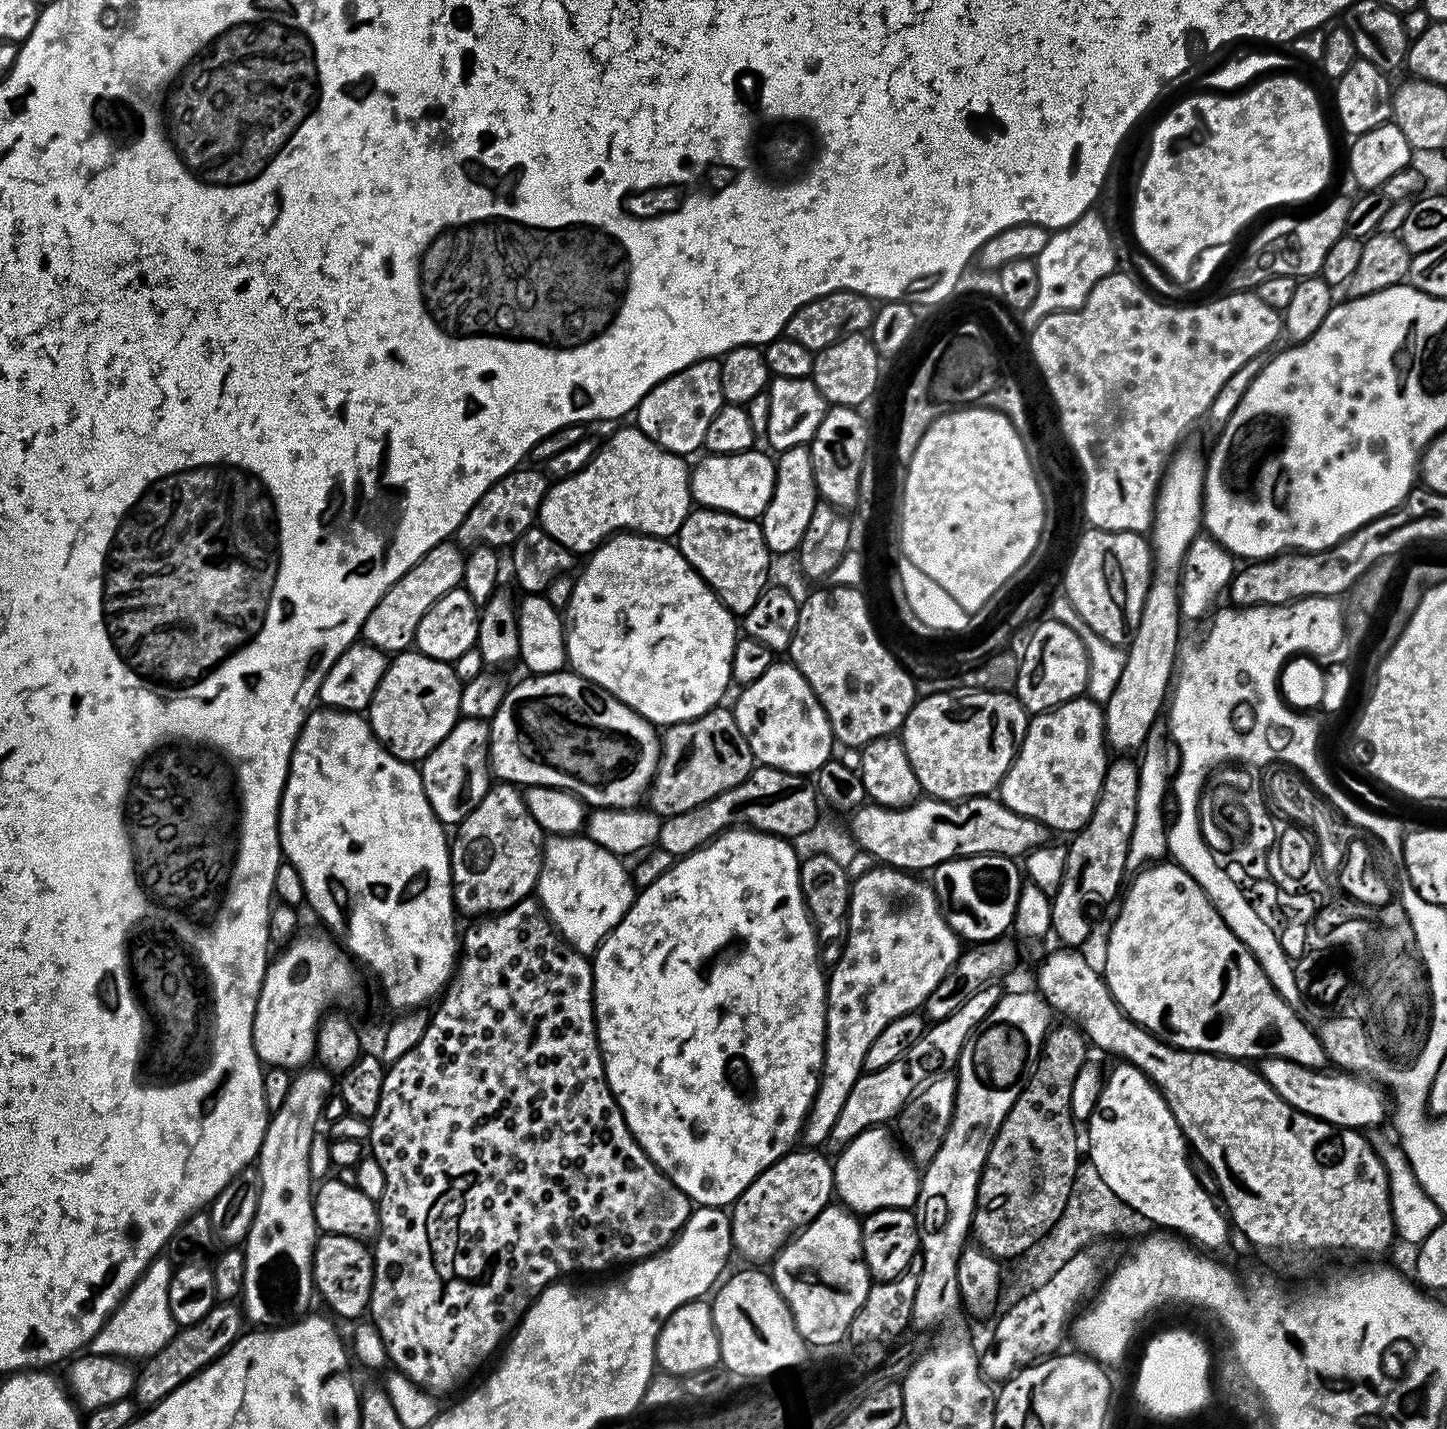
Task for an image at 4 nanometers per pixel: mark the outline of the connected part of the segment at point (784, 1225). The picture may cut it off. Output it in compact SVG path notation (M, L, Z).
M808 1150L812 1152L788 1152L781 1160L776 1160L772 1165L769 1163L758 1175L752 1177L752 1181L748 1183L748 1187L745 1188L743 1194L736 1199L736 1203L731 1205L730 1219L732 1222L732 1242L737 1253L741 1252L748 1260L766 1260L771 1261L777 1253L783 1249L784 1245L791 1240L794 1234L804 1229L812 1219L819 1214L820 1211L825 1208L829 1203L828 1200L831 1196L834 1196L834 1164L831 1159L827 1160L826 1157L820 1153L820 1150Z

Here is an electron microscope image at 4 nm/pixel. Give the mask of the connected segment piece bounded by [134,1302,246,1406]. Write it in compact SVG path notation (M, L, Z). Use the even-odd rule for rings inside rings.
M218 1302L202 1318L202 1322L194 1322L194 1326L180 1328L174 1339L157 1354L147 1361L148 1364L139 1373L134 1389L134 1399L137 1405L151 1406L159 1404L165 1396L181 1384L182 1381L191 1380L193 1376L204 1371L209 1364L215 1364L235 1340L240 1339L242 1329L246 1324L246 1317L241 1305L236 1302Z

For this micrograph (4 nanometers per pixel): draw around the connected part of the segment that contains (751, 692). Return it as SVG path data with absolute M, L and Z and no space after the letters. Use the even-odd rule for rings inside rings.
M773 662L754 683L747 685L741 691L744 693L737 698L736 704L734 703L738 730L742 730L753 757L761 765L769 768L780 768L783 772L793 774L809 774L808 772L816 774L823 768L827 760L833 759L832 744L834 745L834 737L832 726L828 722L828 713L816 699L812 687L806 682L804 675L792 663L783 663ZM812 727L820 728L820 737L817 740L815 734L812 733Z

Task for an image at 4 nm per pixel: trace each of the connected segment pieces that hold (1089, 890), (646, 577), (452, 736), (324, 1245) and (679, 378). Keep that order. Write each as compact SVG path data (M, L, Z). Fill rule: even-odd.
M1116 758L1108 765L1108 773L1104 775L1100 798L1092 816L1088 819L1088 825L1071 837L1072 845L1067 845L1064 857L1064 875L1060 877L1060 883L1054 889L1052 901L1052 932L1062 943L1065 949L1076 948L1088 940L1092 932L1092 924L1088 921L1088 907L1091 904L1108 904L1116 896L1120 883L1126 877L1128 867L1128 847L1132 841L1132 831L1136 821L1136 807L1138 806L1138 786L1140 778L1139 767L1132 764L1128 758Z
M616 534L604 541L599 548L595 549L587 557L588 565L584 568L584 573L578 576L576 585L572 591L572 597L566 609L572 621L566 624L566 660L570 665L571 671L577 676L588 681L589 684L604 689L605 692L611 692L617 696L619 700L629 704L638 714L642 714L644 719L649 720L653 726L661 726L668 720L668 700L664 695L668 692L668 675L676 672L679 668L684 668L684 680L688 684L696 684L692 688L693 696L688 700L689 717L695 718L707 712L710 705L724 692L724 687L730 684L730 665L732 663L732 652L738 643L738 624L734 619L733 613L730 611L729 605L725 603L721 597L717 596L708 583L700 577L690 566L690 562L686 562L686 558L680 552L679 547L675 543L669 542L664 538L657 538L647 534L635 534L636 536L628 536L632 534ZM629 676L630 679L636 680L632 684L632 689L627 692L620 683Z
M461 718L456 721L456 724L450 730L450 734L446 738L442 738L440 745L419 761L418 771L424 783L424 793L441 824L445 826L459 825L460 821L465 820L475 810L483 796L487 794L490 787L490 781L488 781L488 772L490 776L488 752L490 756L489 725L483 719Z
M333 1232L317 1239L312 1249L312 1283L315 1295L328 1303L329 1313L337 1312L344 1320L359 1321L369 1311L373 1279L374 1256L365 1241Z
M701 358L653 386L636 405L634 424L661 448L688 458L691 452L705 447L706 434L725 403L720 360Z

